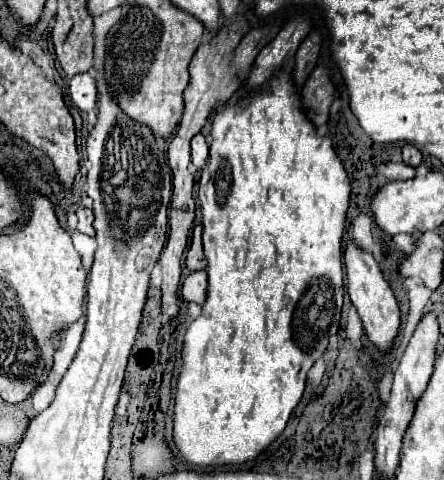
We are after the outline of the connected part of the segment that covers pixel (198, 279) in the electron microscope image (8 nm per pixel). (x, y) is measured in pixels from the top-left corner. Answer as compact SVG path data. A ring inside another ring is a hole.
M198 270L198 272L190 272L186 276L186 280L182 282L182 298L186 302L196 302L196 304L202 304L204 298L206 298L206 284L208 284L208 276L204 270Z

